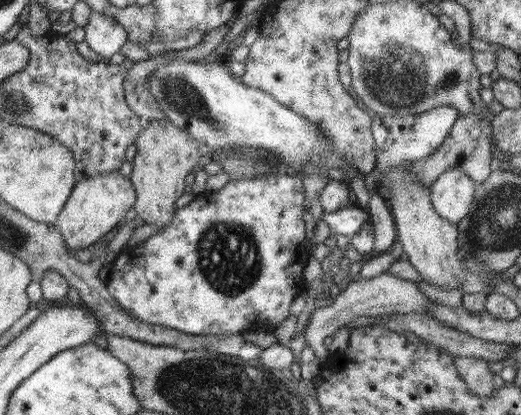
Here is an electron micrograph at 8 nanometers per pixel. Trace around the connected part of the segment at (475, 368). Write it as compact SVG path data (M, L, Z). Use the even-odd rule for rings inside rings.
M457 356L454 357L454 364L457 374L471 394L490 399L494 391L490 362L475 357Z

